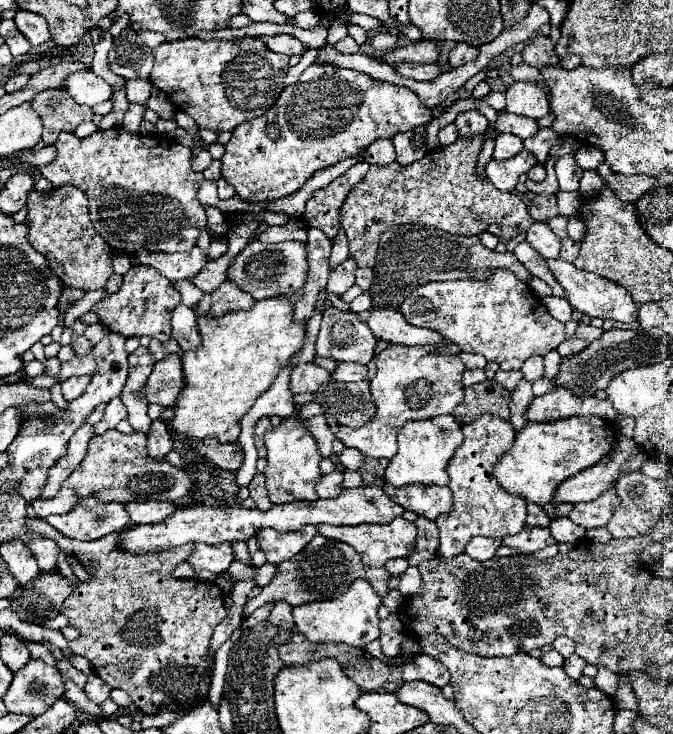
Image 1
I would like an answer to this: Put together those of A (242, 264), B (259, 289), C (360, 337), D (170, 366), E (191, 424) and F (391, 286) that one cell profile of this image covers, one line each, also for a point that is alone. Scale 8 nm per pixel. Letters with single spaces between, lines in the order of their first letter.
A B
C
D
E
F

